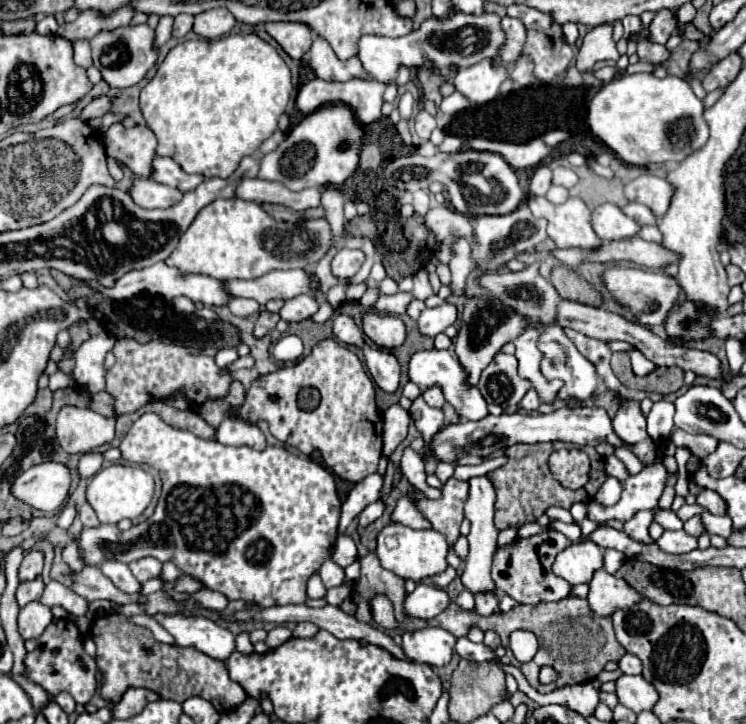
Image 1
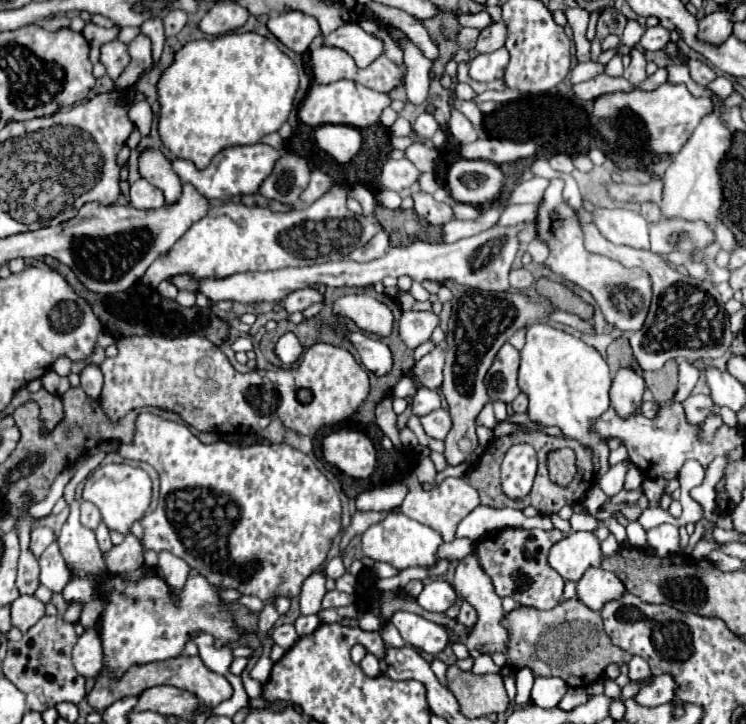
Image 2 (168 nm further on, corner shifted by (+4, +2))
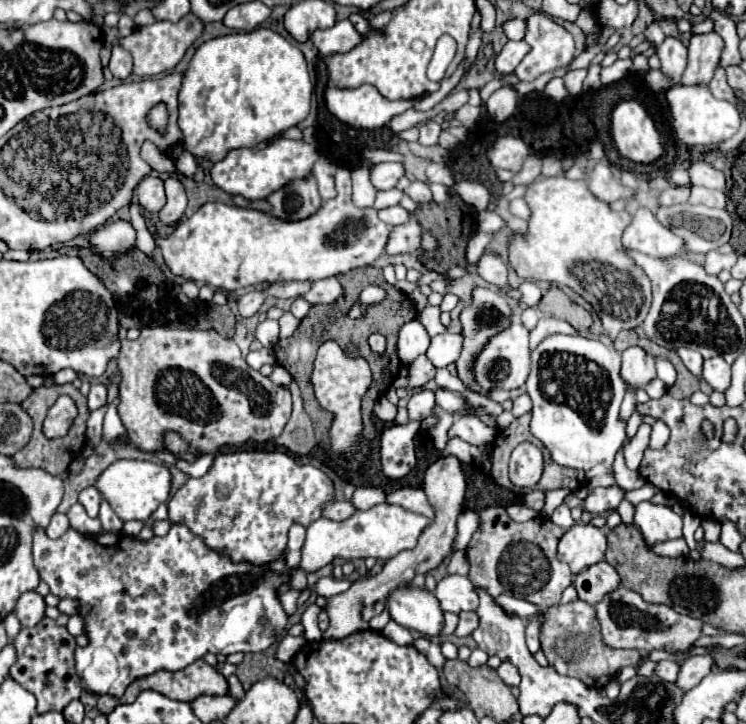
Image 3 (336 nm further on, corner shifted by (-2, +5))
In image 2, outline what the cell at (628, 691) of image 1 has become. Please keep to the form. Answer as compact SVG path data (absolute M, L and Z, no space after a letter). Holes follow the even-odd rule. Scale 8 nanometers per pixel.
M667 674L649 676L641 680L641 688L633 700L637 700L637 704L641 706L659 706L667 704L673 698L673 692L675 692L675 682L671 676Z

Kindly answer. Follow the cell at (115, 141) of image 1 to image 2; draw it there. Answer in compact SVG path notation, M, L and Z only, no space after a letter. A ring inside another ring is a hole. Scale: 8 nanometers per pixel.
M147 148L139 154L139 174L163 190L165 202L177 202L181 194L181 182L171 170L171 162L159 148Z

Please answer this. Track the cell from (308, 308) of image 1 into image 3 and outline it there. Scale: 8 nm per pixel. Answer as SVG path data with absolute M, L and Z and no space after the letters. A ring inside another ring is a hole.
M327 277L321 281L315 281L313 287L303 295L311 305L317 303L333 303L343 295L343 287L337 281L337 277Z

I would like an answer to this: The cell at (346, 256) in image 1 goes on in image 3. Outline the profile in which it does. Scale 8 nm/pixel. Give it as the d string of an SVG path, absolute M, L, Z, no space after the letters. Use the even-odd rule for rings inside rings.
M413 217L409 223L405 223L401 227L395 227L391 231L391 237L389 237L389 243L387 243L387 255L419 251L423 233L425 233L425 229L417 221L417 217Z

